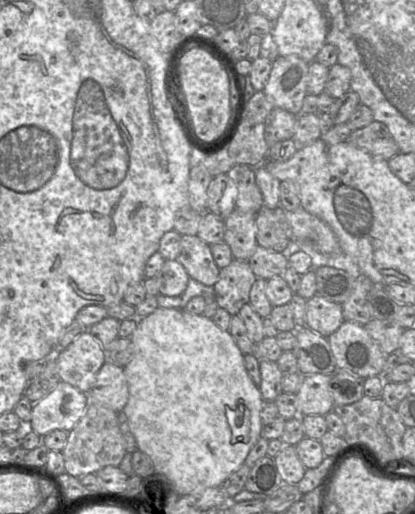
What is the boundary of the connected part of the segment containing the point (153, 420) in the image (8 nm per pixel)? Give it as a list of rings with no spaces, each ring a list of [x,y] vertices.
[[[160,306],[151,314],[137,318],[137,327],[129,338],[132,341],[132,356],[123,367],[128,382],[129,397],[122,412],[127,416],[137,449],[150,458],[155,473],[165,476],[179,496],[197,494],[208,488],[222,486],[228,477],[245,463],[250,450],[262,437],[263,429],[261,411],[265,400],[259,387],[249,376],[245,367],[244,354],[234,338],[229,331],[220,329],[210,318],[191,314],[184,309],[162,308]]]

